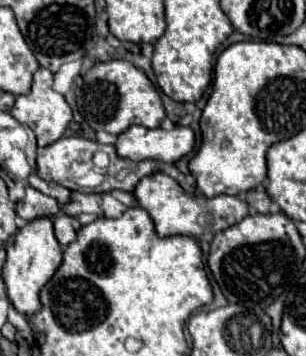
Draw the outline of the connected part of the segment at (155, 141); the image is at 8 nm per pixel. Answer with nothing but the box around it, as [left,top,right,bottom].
[116,126,194,162]

